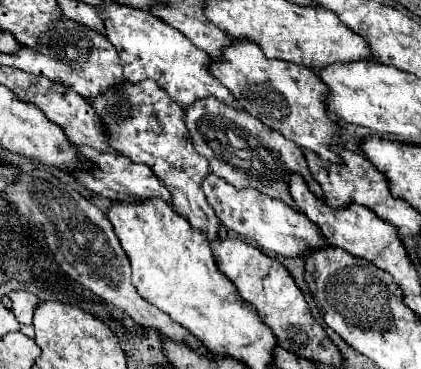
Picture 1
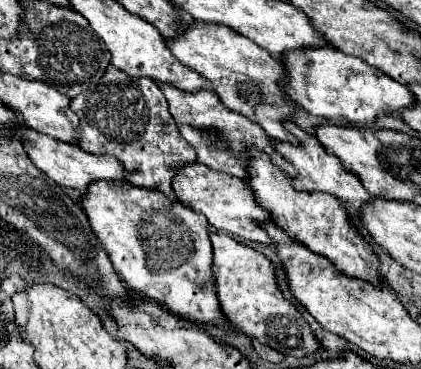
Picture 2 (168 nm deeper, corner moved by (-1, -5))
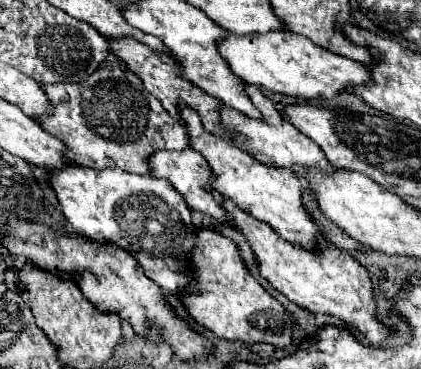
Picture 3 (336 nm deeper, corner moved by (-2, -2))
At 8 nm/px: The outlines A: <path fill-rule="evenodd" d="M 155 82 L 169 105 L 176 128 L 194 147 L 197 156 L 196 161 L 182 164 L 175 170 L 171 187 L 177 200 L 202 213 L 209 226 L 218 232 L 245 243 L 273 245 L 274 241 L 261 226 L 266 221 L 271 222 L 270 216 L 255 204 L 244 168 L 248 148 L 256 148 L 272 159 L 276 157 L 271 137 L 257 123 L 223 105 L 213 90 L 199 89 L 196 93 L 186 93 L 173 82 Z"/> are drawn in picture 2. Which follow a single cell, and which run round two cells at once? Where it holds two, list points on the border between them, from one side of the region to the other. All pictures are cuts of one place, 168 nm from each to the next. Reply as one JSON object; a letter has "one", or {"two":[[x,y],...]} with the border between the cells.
{"A":{"two":[[197,159],[211,168],[223,170],[246,181]]}}

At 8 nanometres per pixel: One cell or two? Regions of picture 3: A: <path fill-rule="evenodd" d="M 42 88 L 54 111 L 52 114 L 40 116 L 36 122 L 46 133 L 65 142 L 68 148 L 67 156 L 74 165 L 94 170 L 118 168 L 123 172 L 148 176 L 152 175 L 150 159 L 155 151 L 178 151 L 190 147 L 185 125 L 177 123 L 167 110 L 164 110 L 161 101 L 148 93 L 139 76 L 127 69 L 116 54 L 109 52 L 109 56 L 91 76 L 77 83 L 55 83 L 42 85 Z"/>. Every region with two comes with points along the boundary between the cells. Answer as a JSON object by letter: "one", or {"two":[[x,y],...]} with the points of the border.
{"A":"one"}

